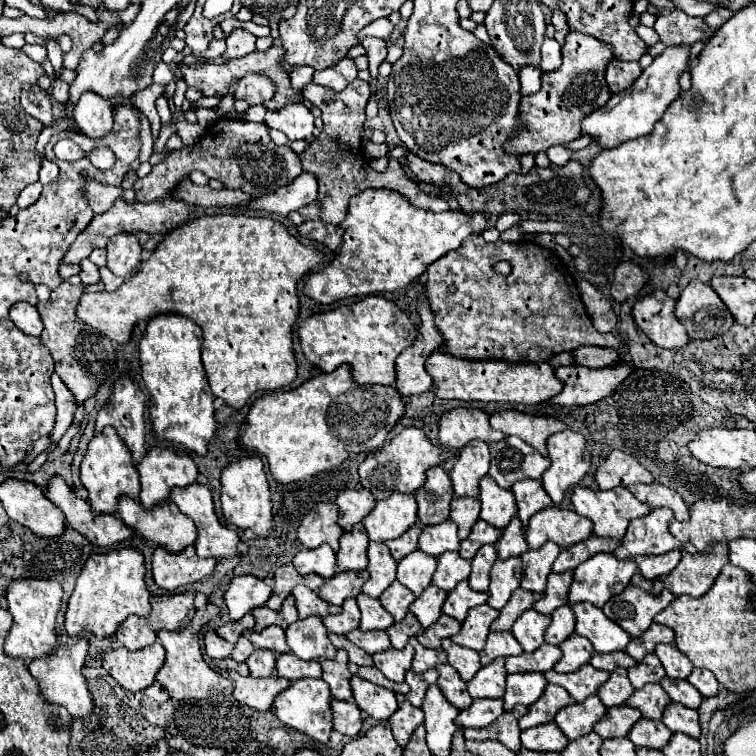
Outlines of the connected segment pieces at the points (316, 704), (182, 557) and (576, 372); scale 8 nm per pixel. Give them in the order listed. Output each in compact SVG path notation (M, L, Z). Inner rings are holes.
M304 678L304 680L292 680L290 686L280 692L274 700L274 714L278 720L302 734L308 734L310 738L326 744L332 732L332 714L330 714L330 688L322 678Z
M194 546L184 548L184 552L172 554L166 548L156 548L152 556L154 582L164 590L176 590L184 584L198 582L214 572L214 558L198 558Z
M576 364L560 366L556 368L556 376L564 382L564 390L554 396L552 402L560 406L594 404L600 398L606 398L632 370L634 366L626 364L612 364L600 370Z

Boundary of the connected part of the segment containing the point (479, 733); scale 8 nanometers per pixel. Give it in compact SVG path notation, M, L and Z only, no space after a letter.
M514 710L504 712L498 716L490 726L474 730L474 728L464 728L464 738L466 740L498 740L510 750L518 752L520 750L520 728L518 728L518 716Z

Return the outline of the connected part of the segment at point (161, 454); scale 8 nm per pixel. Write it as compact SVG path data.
M154 446L146 452L144 460L138 464L140 472L140 502L144 508L166 502L174 486L190 486L196 482L198 468L194 460L182 452L178 454L172 448Z

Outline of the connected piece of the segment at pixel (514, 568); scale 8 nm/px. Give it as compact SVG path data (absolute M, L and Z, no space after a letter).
M520 558L496 560L490 570L488 604L496 610L502 610L502 606L508 602L512 592L518 588L520 580L522 580L522 560Z

